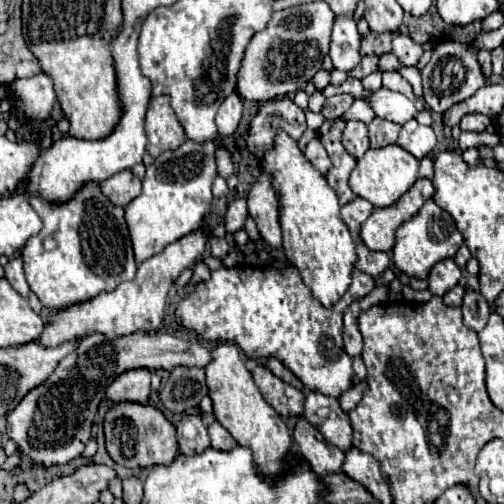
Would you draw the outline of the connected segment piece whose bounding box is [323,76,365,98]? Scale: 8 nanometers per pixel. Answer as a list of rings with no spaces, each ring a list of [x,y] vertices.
[[[349,76],[343,84],[339,84],[339,86],[327,86],[325,90],[323,90],[323,94],[329,98],[329,96],[333,96],[333,94],[353,94],[353,96],[365,96],[365,88],[361,86],[361,80],[357,80],[357,78],[353,78],[353,76]]]

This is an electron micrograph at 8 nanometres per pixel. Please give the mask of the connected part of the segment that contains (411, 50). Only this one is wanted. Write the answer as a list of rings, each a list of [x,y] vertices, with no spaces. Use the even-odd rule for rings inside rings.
[[[397,34],[395,36],[395,56],[405,64],[405,66],[415,66],[419,58],[423,56],[423,46],[417,44],[411,36],[407,34]]]

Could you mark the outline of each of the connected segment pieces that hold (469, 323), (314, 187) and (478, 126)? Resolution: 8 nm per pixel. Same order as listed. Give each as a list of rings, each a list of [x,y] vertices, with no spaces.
[[[469,290],[463,298],[463,324],[475,332],[481,332],[491,316],[489,302],[483,298],[483,294]]]
[[[277,130],[273,148],[263,154],[263,172],[271,174],[271,186],[279,196],[279,222],[283,228],[283,250],[289,258],[289,262],[301,272],[303,282],[311,288],[313,296],[323,304],[323,306],[333,306],[349,288],[351,282],[351,270],[357,260],[355,254],[355,242],[345,226],[345,222],[339,216],[339,204],[337,204],[337,192],[327,184],[325,176],[305,158],[301,152],[297,140],[293,140],[285,130]]]
[[[465,114],[463,118],[461,118],[461,130],[471,130],[471,132],[483,132],[485,130],[485,126],[491,122],[491,118],[489,116],[485,116],[485,114]]]

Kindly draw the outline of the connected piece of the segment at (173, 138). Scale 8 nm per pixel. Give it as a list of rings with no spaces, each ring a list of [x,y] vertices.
[[[161,94],[151,98],[145,118],[145,134],[147,134],[147,152],[157,158],[165,150],[177,150],[181,144],[185,144],[185,132],[179,124],[171,104],[169,96]]]

